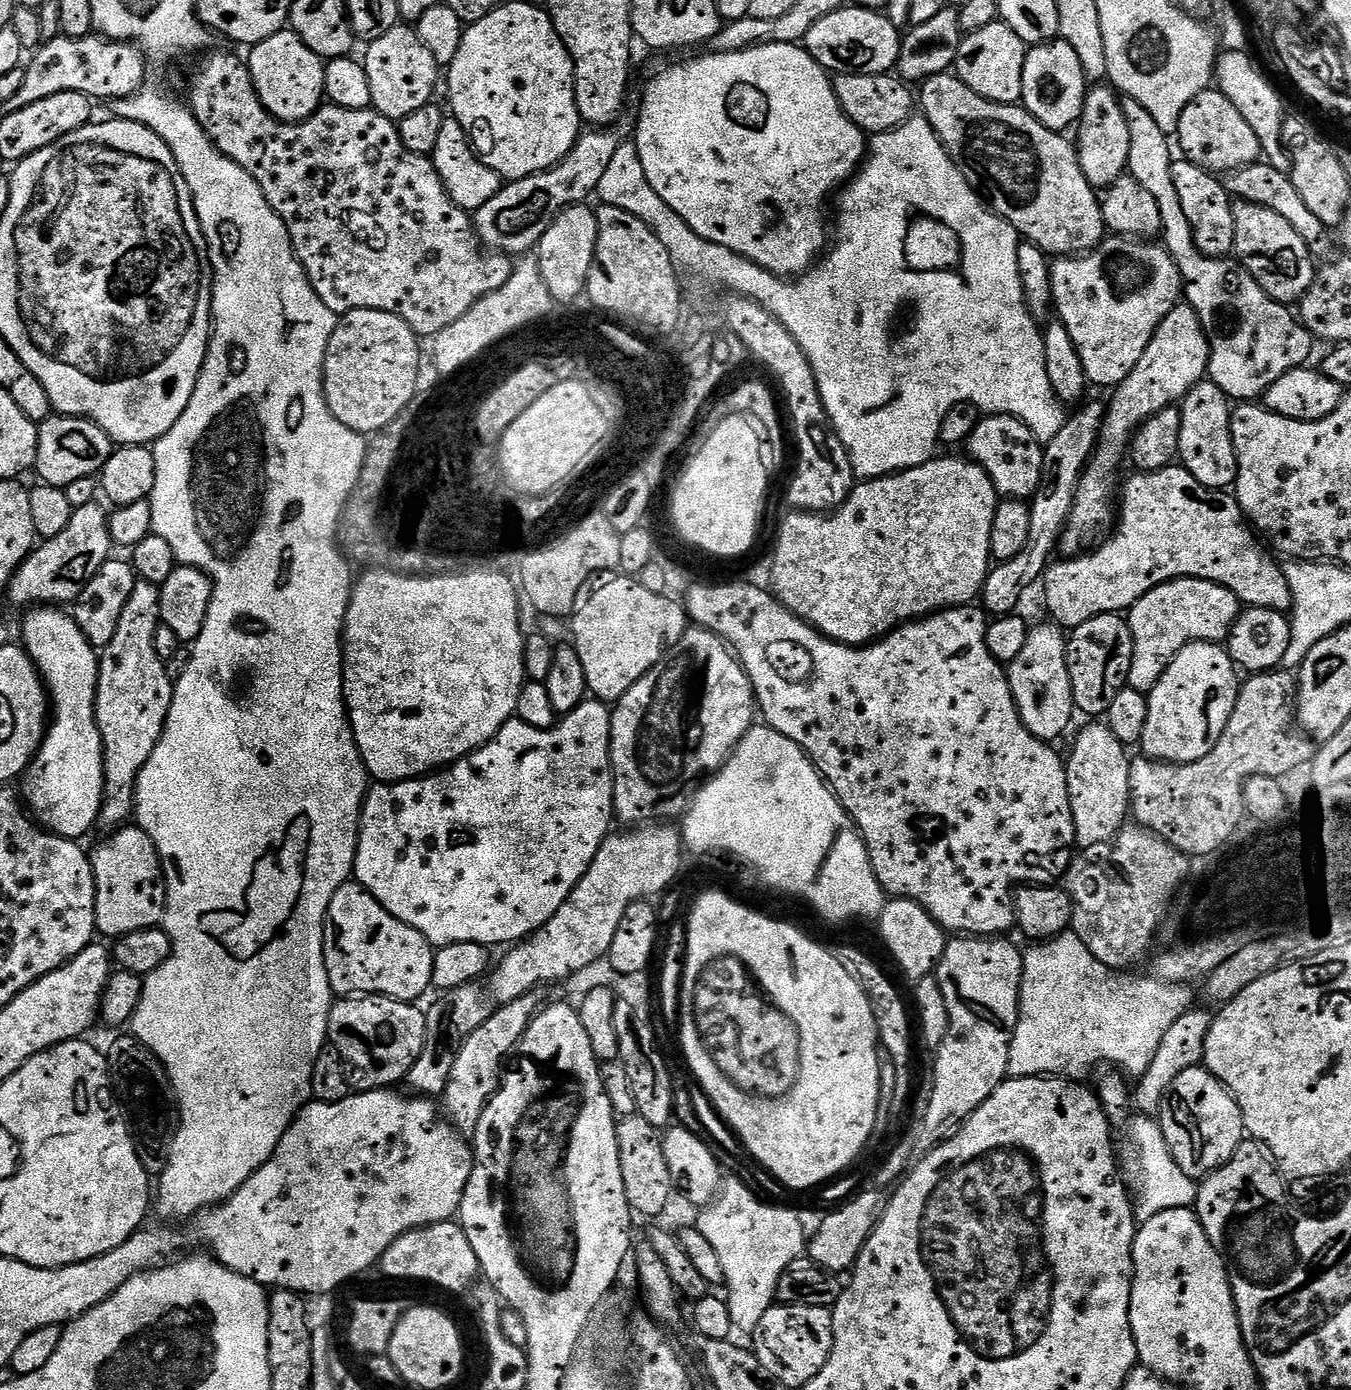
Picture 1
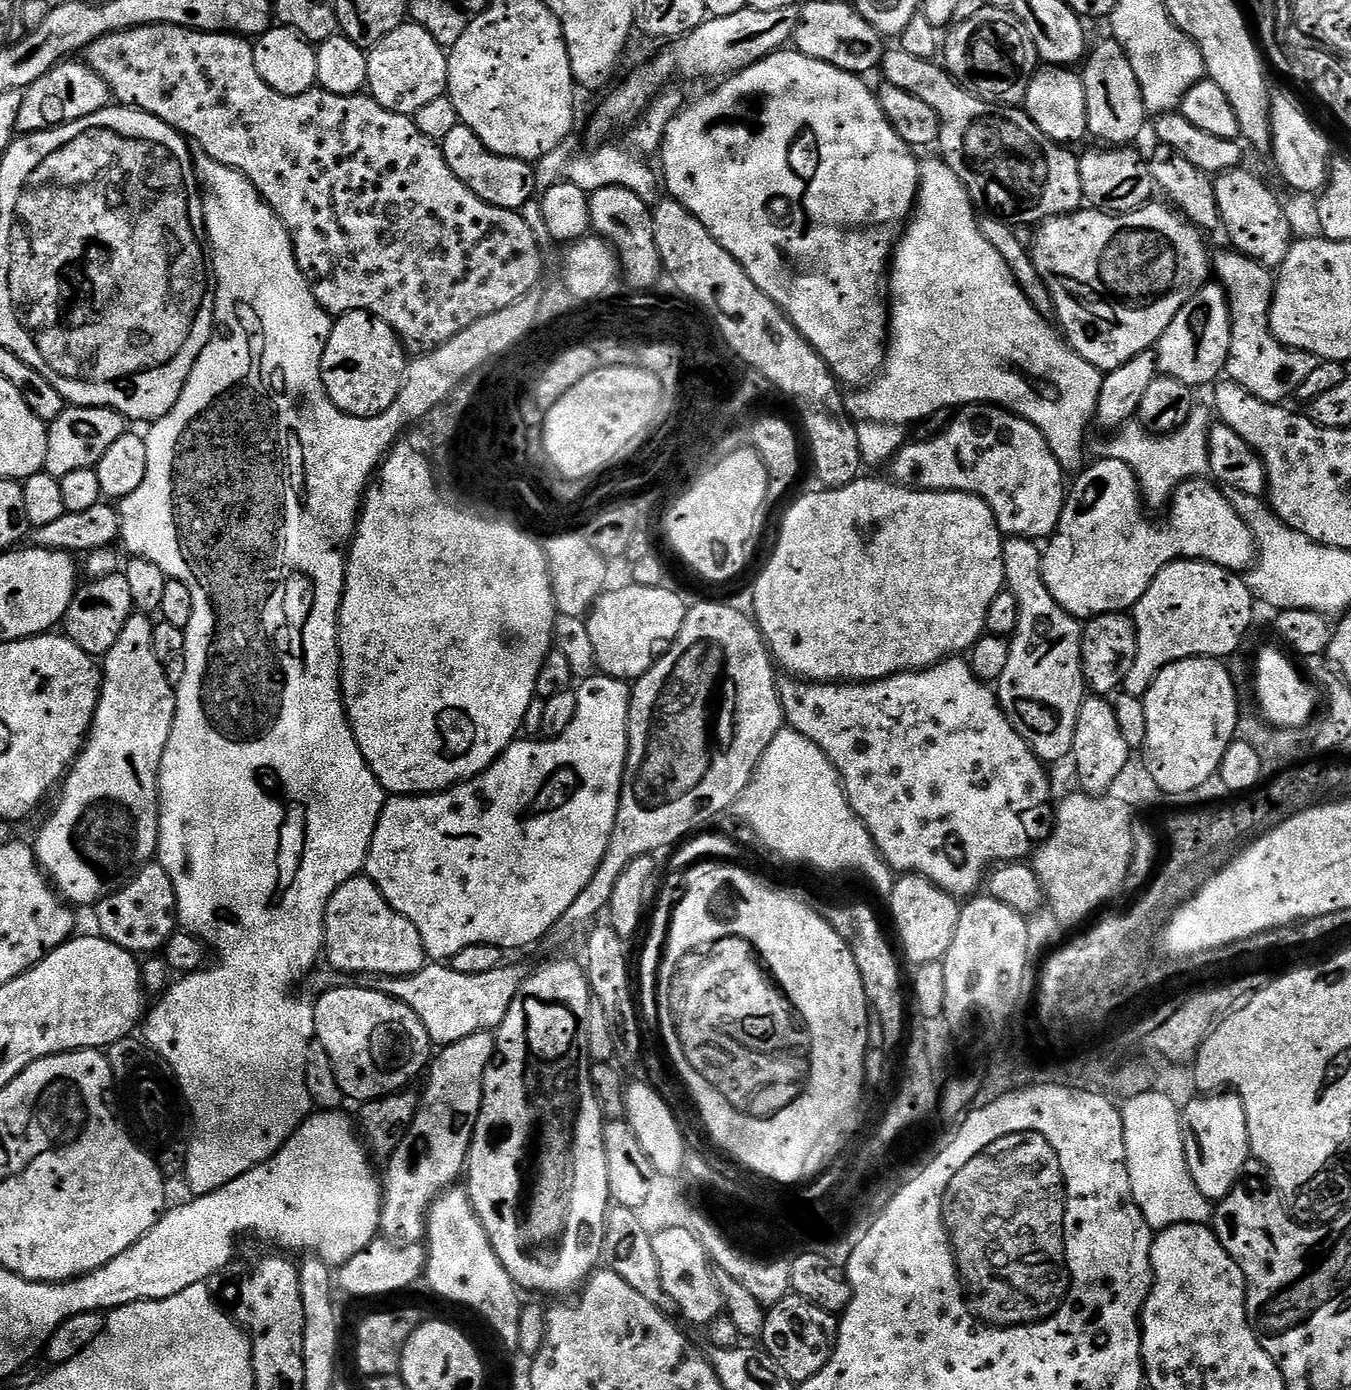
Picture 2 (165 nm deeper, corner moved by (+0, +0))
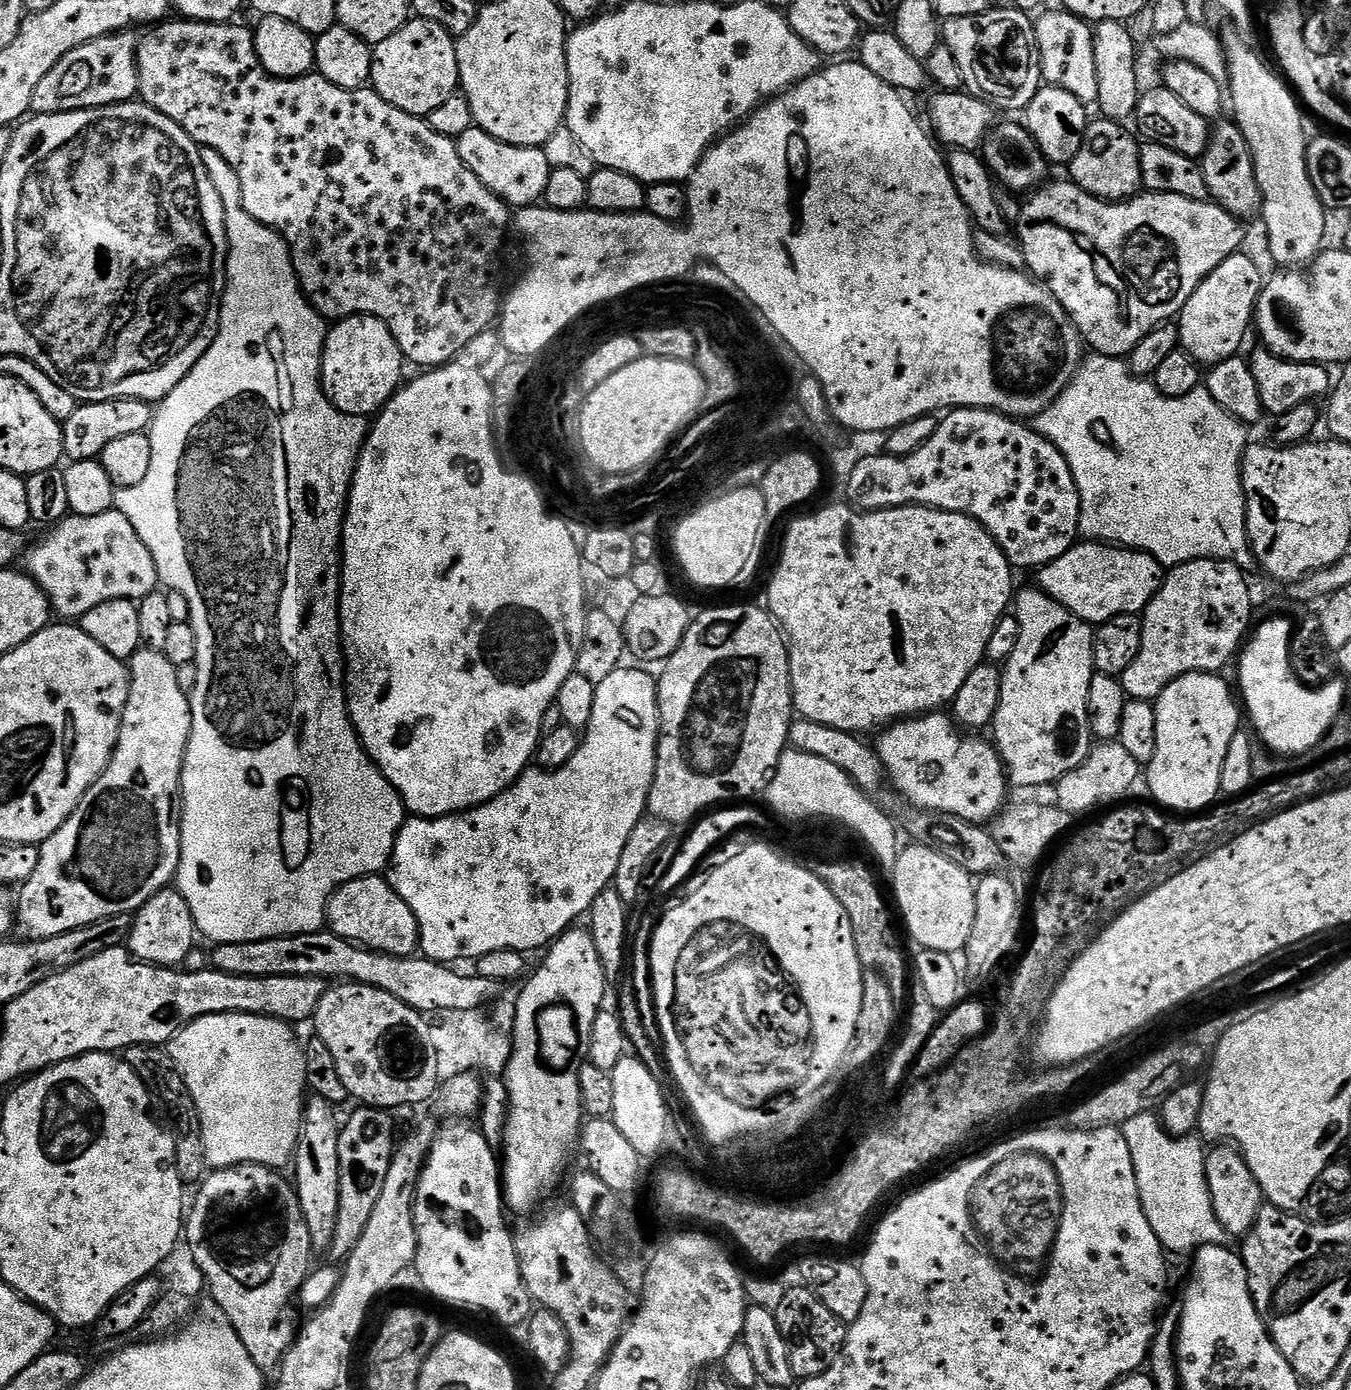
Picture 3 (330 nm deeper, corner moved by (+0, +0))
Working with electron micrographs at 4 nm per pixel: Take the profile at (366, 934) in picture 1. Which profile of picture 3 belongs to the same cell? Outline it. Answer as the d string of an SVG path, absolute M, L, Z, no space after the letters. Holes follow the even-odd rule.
M383 875L363 876L346 882L328 900L327 927L334 934L369 948L371 952L383 952L386 956L412 956L420 947L420 923L414 918L414 910L402 902L402 898L393 890Z

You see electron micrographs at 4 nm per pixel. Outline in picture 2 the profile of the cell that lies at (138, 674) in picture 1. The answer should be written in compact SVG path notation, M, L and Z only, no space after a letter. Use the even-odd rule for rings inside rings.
M134 614L122 628L122 634L118 636L118 642L108 652L102 660L102 699L100 707L96 713L96 718L92 726L91 733L84 745L83 752L76 758L75 764L68 770L68 775L62 781L64 793L60 796L60 801L56 804L56 809L52 812L52 817L40 828L40 837L34 843L36 859L40 861L40 867L50 877L57 893L69 905L89 904L95 906L101 900L105 900L110 894L114 894L119 888L124 888L136 875L139 874L147 864L153 863L157 859L160 847L160 763L166 750L166 744L170 742L170 734L176 718L176 689L173 681L168 681L166 666L158 662L158 657L154 654L154 634L152 633L153 621L144 614Z

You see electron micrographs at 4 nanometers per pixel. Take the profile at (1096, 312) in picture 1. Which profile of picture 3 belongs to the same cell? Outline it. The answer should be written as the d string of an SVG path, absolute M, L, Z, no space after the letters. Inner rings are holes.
M1071 182L1065 184L1045 183L1035 189L1027 197L1028 205L1020 212L1020 221L1015 221L1014 232L1017 232L1018 243L1024 249L1024 262L1027 271L1035 279L1044 283L1058 298L1058 302L1066 310L1068 317L1074 322L1074 326L1080 332L1080 337L1084 339L1085 345L1093 353L1101 356L1115 356L1117 358L1127 357L1146 338L1146 334L1153 332L1162 324L1167 324L1173 318L1179 317L1180 311L1186 306L1190 294L1198 290L1201 282L1207 278L1219 264L1226 262L1226 258L1237 255L1241 251L1240 243L1244 240L1244 232L1241 221L1231 216L1226 210L1222 210L1217 204L1208 200L1191 200L1182 198L1182 194L1166 194L1165 192L1149 192L1137 194L1131 200L1123 202L1109 202L1099 200L1097 196L1092 196L1086 190L1082 190L1078 185Z

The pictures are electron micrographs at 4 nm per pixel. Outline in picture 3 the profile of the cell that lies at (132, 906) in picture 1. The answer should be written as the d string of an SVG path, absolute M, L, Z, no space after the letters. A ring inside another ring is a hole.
M172 886L163 888L158 894L154 894L154 898L150 898L150 902L143 904L134 913L132 916L132 932L128 935L126 941L126 947L135 959L142 961L144 964L155 964L158 968L176 968L183 965L186 954L190 953L192 948L197 947L197 944L198 933L194 922L194 914L190 914L190 906L186 902L186 898L182 898L182 894Z

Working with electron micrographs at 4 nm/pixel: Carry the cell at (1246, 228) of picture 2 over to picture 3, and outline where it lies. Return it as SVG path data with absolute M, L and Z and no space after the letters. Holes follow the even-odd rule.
M1221 119L1211 125L1208 149L1204 151L1199 165L1202 178L1206 178L1206 190L1211 203L1217 204L1237 220L1247 222L1255 212L1257 215L1261 211L1260 187L1254 170L1254 158L1250 154L1250 146L1235 119L1227 119Z

